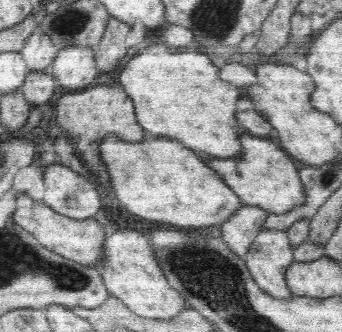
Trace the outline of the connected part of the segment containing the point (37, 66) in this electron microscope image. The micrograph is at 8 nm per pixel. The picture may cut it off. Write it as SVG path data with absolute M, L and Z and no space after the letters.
M38 29L28 37L21 54L30 72L44 72L56 60L58 52L52 38Z

